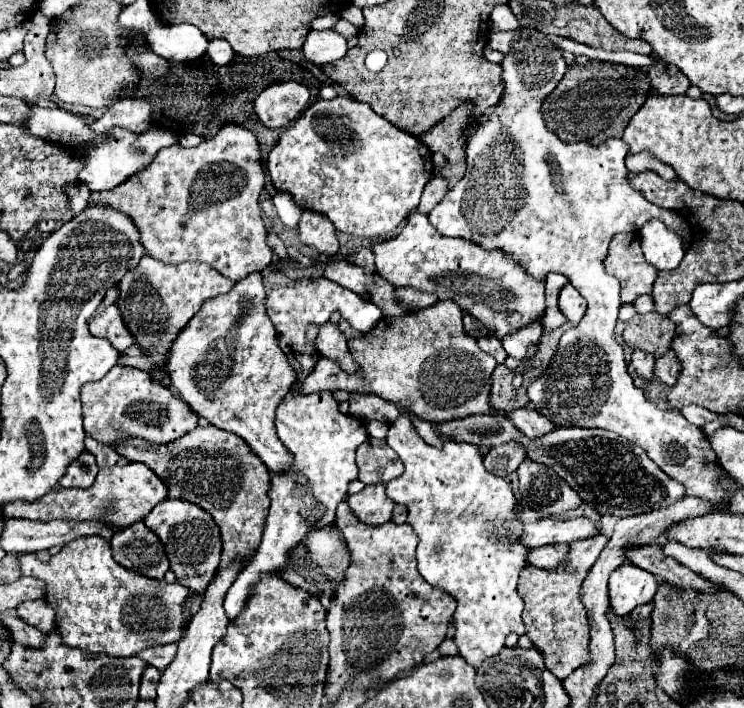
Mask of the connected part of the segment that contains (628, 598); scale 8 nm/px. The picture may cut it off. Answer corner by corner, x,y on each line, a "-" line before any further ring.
632,563
620,565
620,569
612,571
612,577
608,583
612,613
618,617
622,615
626,617
638,605
650,603
658,591
658,585
660,583
652,573

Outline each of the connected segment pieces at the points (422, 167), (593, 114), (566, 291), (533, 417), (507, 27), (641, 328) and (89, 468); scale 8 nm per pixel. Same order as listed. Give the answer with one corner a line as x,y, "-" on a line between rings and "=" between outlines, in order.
336,97
336,99
330,99
330,101
318,99
314,105
310,105
310,107
296,119
296,123
294,123
290,129
286,129
286,131
280,135
278,143
274,145
274,149
272,149
270,155
268,155
268,173
270,173
270,177
272,177
274,187
276,187
278,191
288,191
288,193
294,197
296,205
300,205
302,209
314,209
314,211
326,215
326,217
334,223
334,227
336,227
338,231
342,231
342,233
348,233
348,235
354,235
354,237
374,239
374,237
382,237
382,235
384,235
384,237
390,237
390,233
394,233
394,231
408,219
410,211
416,209
416,205
418,205
418,201
420,201
420,195
422,195
422,191
424,191
424,185
432,179
434,163
432,163
432,153
428,151
428,147
422,145
420,139
412,137
410,133
406,133
406,131
398,129
396,125
392,125
390,121
386,121
382,115
374,113
374,109
372,109
370,105
360,103
360,101
356,101
356,99
350,99
350,97
=
592,59
586,65
570,65
564,79
542,103
542,117
550,131
564,143
586,141
602,145
608,139
620,139
632,115
652,93
650,77
640,67
=
566,283
562,289
560,289
560,295
558,295
558,307
560,311
568,317
570,323
578,323
584,313
586,313
586,301
584,297
578,293
578,289
572,285
572,283
=
532,407
512,411
512,413
510,413
510,419
512,419
512,423
514,423
526,437
530,437
530,439
548,435
548,433
552,433
554,429
558,429
558,425
554,425
552,421
548,421
542,413
538,413
538,411
532,409
=
498,5
494,7
492,15
490,15
490,29
492,31
512,31
518,29
518,19
510,13
508,5
=
634,315
624,327
624,343
630,349
642,349
652,355
664,355
674,337
674,325
666,315
=
84,451
82,455
78,455
66,469
64,477
60,479
62,487
90,487
92,479
98,473
98,465
92,453

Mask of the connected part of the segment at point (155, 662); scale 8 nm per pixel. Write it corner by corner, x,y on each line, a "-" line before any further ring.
176,643
156,645
156,647
148,647
148,649
142,649
140,653
136,653
136,657
146,661
148,665
156,667
158,671
164,671
168,667
168,663
174,659
174,655
176,655

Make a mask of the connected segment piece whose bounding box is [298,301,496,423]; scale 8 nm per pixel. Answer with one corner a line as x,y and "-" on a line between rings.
436,301
430,307
420,311
404,313
400,317
384,317
372,331
350,339
348,347
354,359
362,367
362,375
346,375
334,361
320,359
314,371
298,385
302,395
310,395
316,391
358,391
358,393
374,393
386,401
396,405
408,405
412,413
426,421
450,421
468,417
472,413
490,413
488,393
490,393
490,375
496,367
492,355
478,349
476,341
468,337
462,329
460,307
454,301

